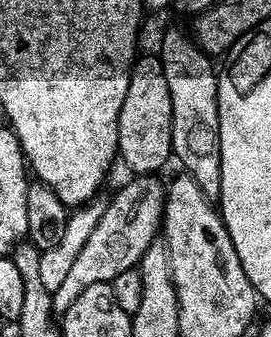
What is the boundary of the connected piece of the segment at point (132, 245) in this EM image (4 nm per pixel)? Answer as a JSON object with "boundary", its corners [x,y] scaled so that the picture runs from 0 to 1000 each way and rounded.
{"boundary":[[[568,519],[498,522],[480,531],[494,537],[472,540],[421,588],[402,588],[384,638],[369,638],[369,662],[354,662],[354,685],[339,685],[339,697],[325,697],[325,721],[310,721],[295,757],[280,757],[280,772],[269,774],[266,792],[251,801],[251,816],[221,837],[221,852],[207,852],[207,864],[185,875],[203,932],[244,929],[251,911],[266,911],[266,899],[280,899],[295,872],[325,864],[325,852],[339,852],[354,840],[402,846],[428,828],[428,816],[506,789],[531,745],[546,745],[546,733],[590,691],[598,617],[613,608],[613,567],[601,540],[583,540],[583,531]]]}

